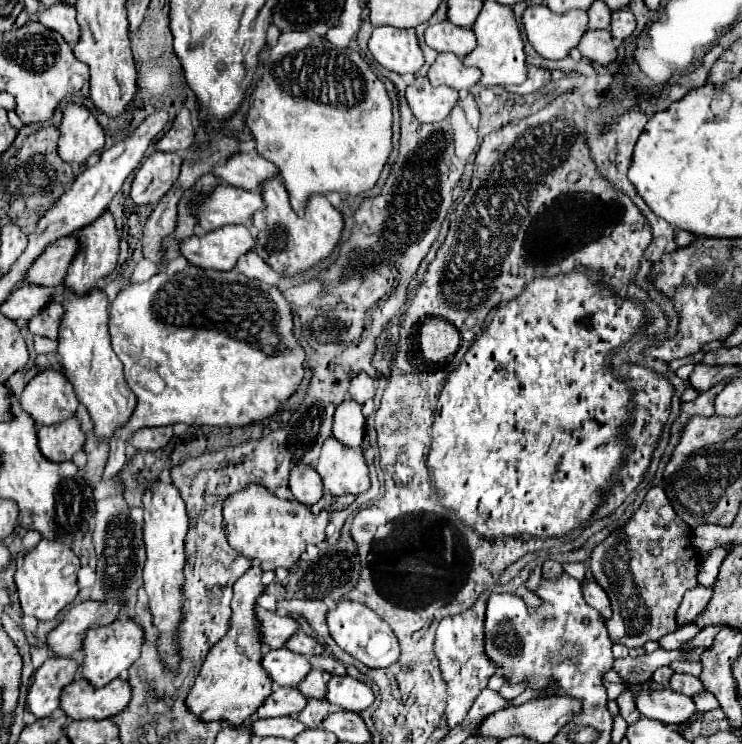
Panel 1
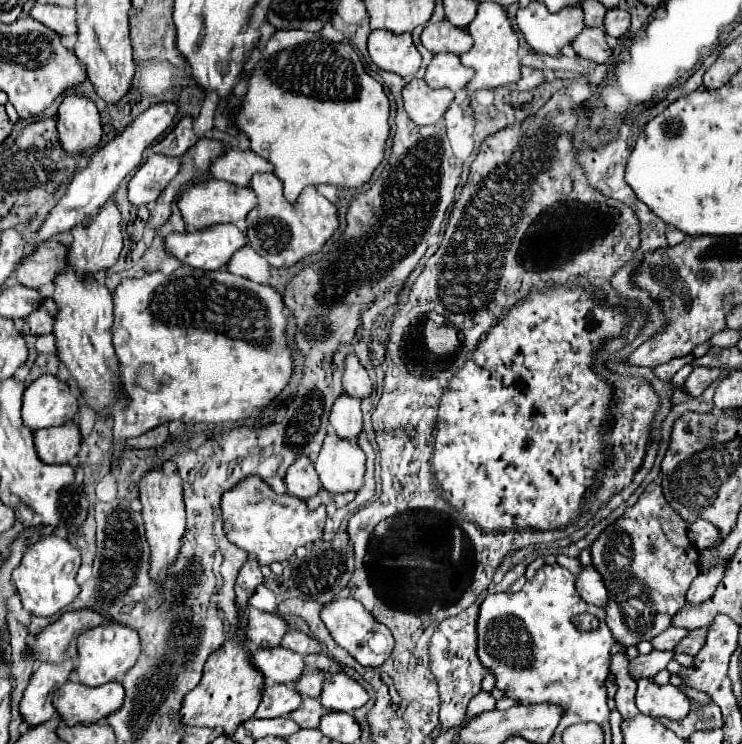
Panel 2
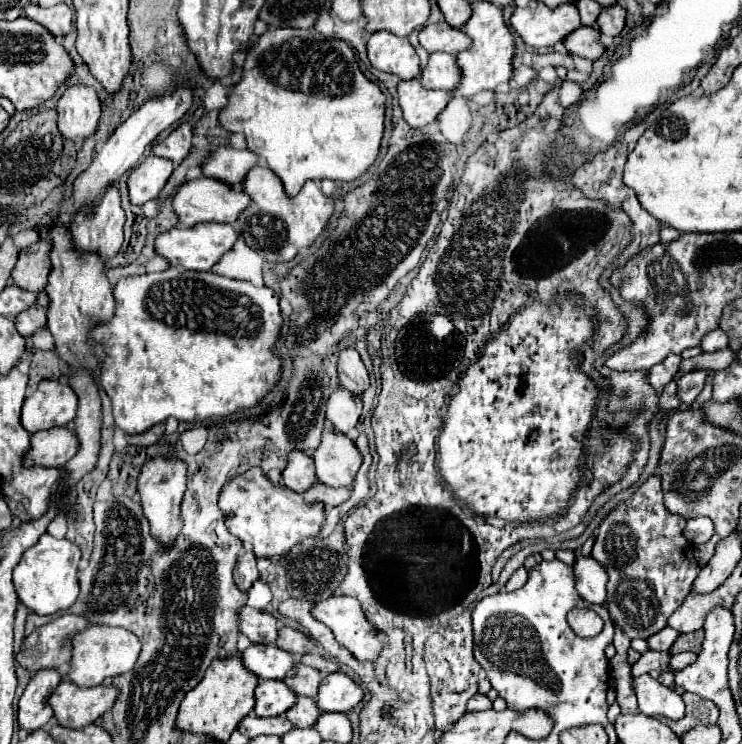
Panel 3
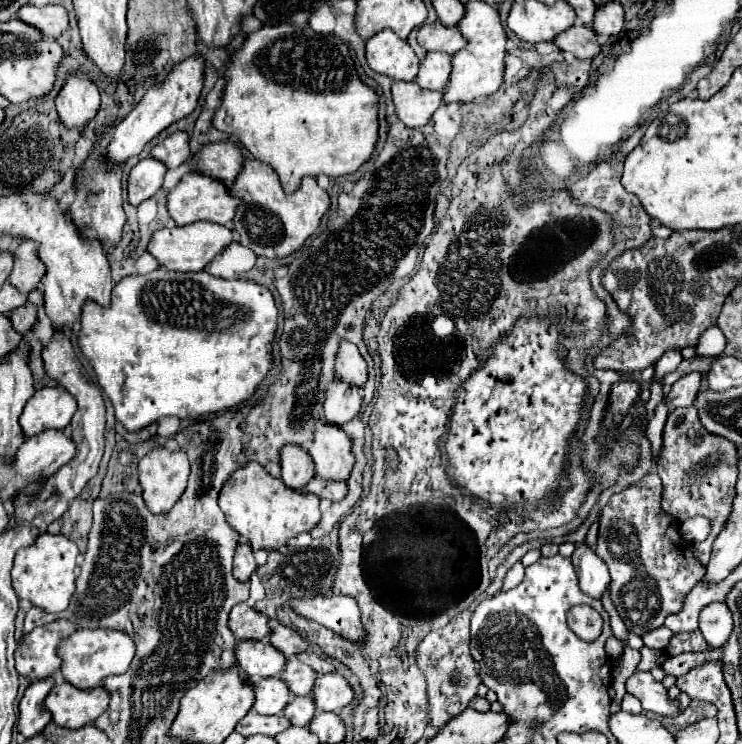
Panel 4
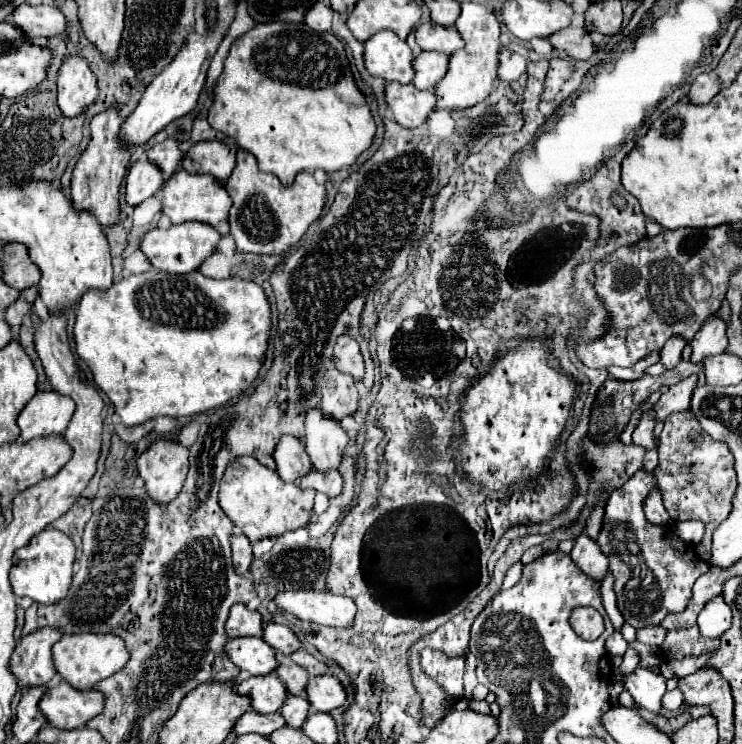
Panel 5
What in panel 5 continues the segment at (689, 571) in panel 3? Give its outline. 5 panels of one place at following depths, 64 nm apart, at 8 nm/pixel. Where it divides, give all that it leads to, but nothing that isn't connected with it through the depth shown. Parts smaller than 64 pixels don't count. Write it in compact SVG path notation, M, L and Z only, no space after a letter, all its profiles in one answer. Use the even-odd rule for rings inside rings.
M638 470L622 488L616 488L608 500L604 526L598 536L600 548L608 556L610 570L616 578L614 592L618 598L618 610L634 628L660 624L664 614L684 610L692 598L696 578L710 568L694 554L692 544L676 538L672 528L656 526L646 520L642 502L654 486L656 478L644 470Z

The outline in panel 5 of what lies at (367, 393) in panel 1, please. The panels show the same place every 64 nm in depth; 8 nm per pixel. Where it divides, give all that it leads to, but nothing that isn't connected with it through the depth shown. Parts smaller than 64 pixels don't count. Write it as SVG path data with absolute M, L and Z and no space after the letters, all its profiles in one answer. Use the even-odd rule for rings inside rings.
M338 336L334 346L334 364L338 370L352 374L352 378L360 380L364 376L364 360L358 348L358 342L352 336Z

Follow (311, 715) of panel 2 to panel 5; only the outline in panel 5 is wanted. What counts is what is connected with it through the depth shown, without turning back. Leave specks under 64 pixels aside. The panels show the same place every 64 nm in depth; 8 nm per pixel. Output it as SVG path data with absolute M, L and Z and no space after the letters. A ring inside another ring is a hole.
M288 694L288 698L284 700L284 706L280 708L280 714L290 728L300 728L308 712L310 712L308 700L302 696L292 696L292 694Z

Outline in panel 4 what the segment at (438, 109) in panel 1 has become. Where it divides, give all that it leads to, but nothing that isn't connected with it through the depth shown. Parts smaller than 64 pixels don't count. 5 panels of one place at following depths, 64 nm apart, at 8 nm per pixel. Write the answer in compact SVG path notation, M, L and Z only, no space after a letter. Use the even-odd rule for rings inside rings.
M394 82L390 92L396 106L396 116L408 128L420 128L428 124L440 106L440 92L424 90L416 82Z

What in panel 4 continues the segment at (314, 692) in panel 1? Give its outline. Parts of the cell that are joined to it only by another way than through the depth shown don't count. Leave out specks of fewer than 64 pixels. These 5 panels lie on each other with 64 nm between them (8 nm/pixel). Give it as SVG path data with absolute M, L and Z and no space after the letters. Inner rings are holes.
M288 658L280 678L286 682L286 686L290 688L292 694L296 694L296 696L310 696L316 672L312 672L310 666L298 662L296 658Z

